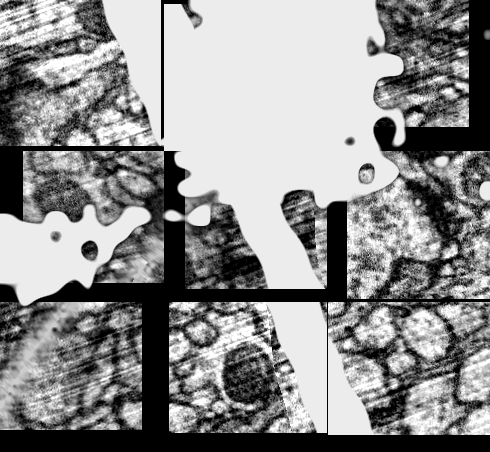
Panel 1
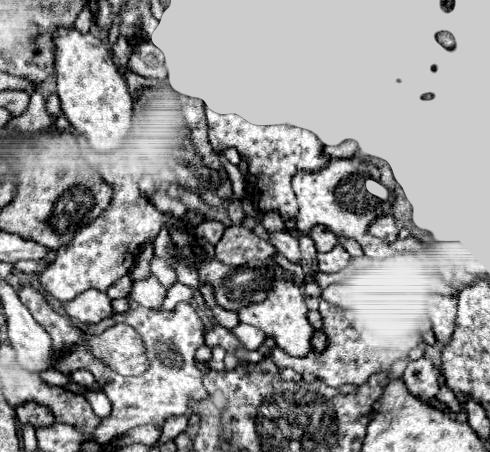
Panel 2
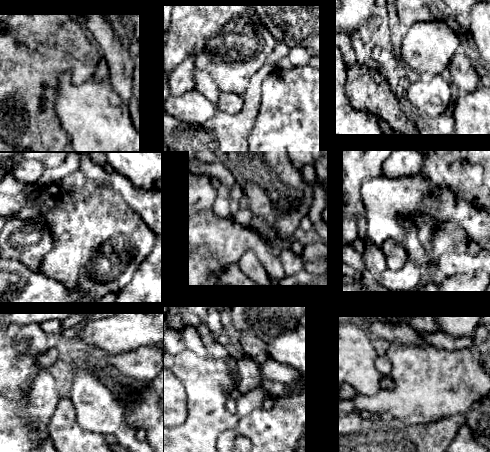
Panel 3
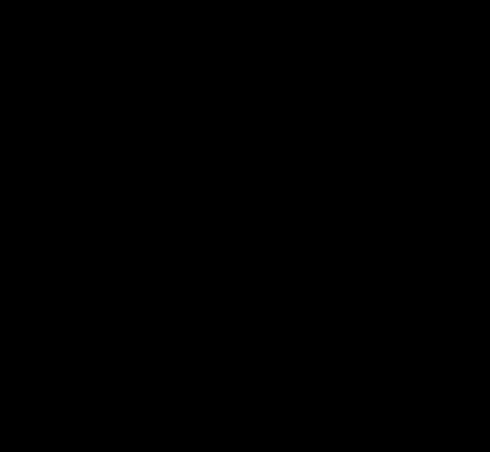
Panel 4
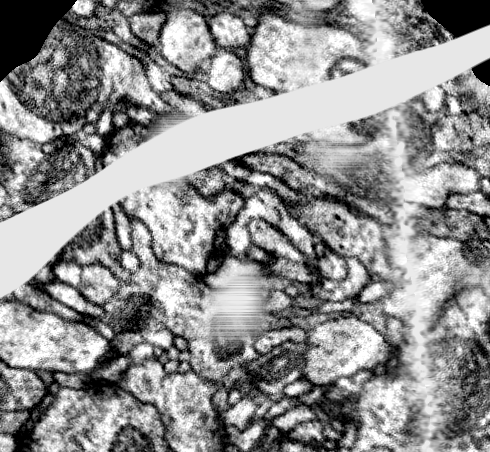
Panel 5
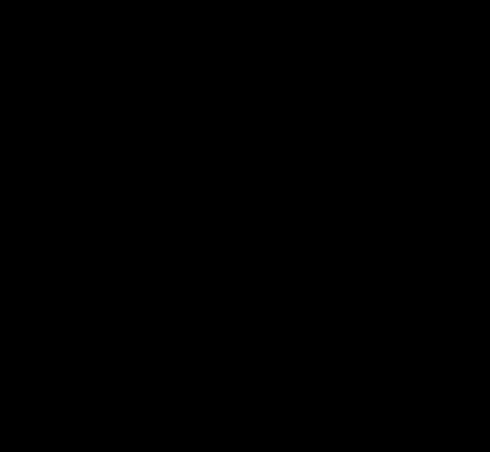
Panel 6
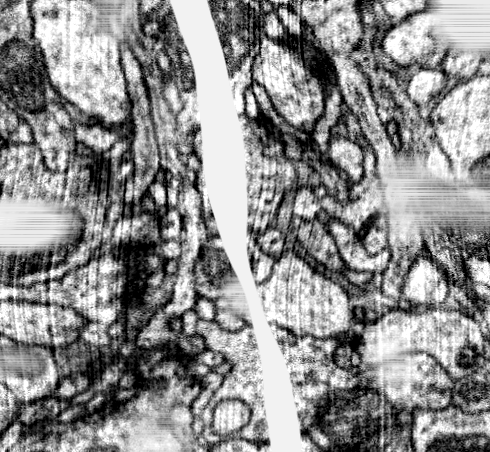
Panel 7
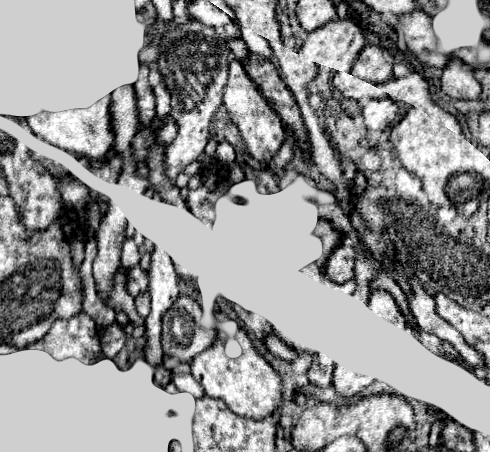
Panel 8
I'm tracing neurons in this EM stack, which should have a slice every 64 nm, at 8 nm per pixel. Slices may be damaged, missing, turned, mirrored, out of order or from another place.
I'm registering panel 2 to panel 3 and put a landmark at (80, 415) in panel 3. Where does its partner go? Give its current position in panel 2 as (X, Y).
(22, 353)

